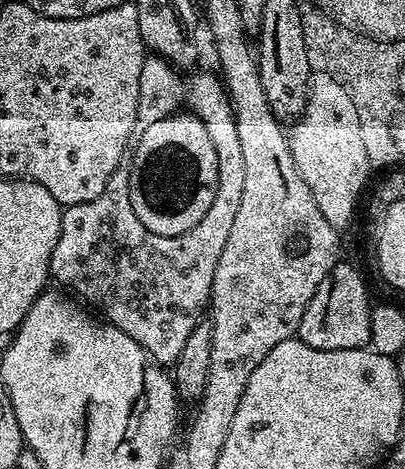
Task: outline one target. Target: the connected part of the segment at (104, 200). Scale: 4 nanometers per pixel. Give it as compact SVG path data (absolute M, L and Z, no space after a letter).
M160 54L146 55L143 74L139 74L137 123L144 126L155 119L153 104L185 104L189 100L188 111L198 116L207 126L207 134L211 134L221 171L211 210L207 210L200 222L183 234L155 234L147 230L147 226L143 226L139 218L135 218L135 210L131 210L129 201L129 173L124 167L120 167L115 170L115 174L111 174L107 190L103 190L99 198L93 198L91 202L68 205L62 211L59 242L55 242L55 250L49 263L49 275L62 284L58 284L62 289L70 293L78 292L73 294L80 297L86 305L94 304L89 306L96 309L108 323L123 330L123 334L131 334L131 338L135 338L135 342L139 342L139 346L143 346L143 350L147 350L147 354L162 366L177 363L191 330L195 330L195 326L202 323L201 311L210 307L215 266L219 266L219 254L223 254L223 246L227 246L227 237L231 235L231 226L235 226L235 214L243 198L243 149L239 142L239 130L235 130L233 105L229 103L227 91L222 81L209 72L197 72L190 80L185 75L184 71L178 70Z

